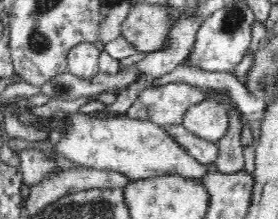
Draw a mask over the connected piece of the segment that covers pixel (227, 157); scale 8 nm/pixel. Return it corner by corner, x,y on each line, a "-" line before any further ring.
214,90
216,94
224,98
223,106
226,106
229,117
229,130
217,144
219,155
214,163
221,173
232,174
244,170
245,158
243,157
243,146
241,144
241,113
234,103
231,103
231,96
227,90

